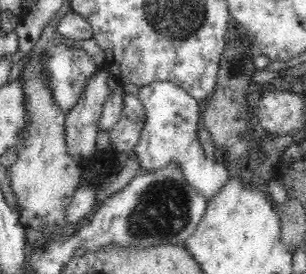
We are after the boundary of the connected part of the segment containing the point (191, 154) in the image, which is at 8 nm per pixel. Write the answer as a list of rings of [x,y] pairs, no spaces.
[[[152,82],[138,85],[138,98],[142,101],[146,113],[145,126],[138,144],[133,148],[139,169],[135,176],[164,170],[168,166],[177,166],[190,188],[210,202],[226,186],[230,170],[221,160],[208,160],[198,137],[198,128],[202,126],[203,105],[196,102],[182,87],[173,82]]]

